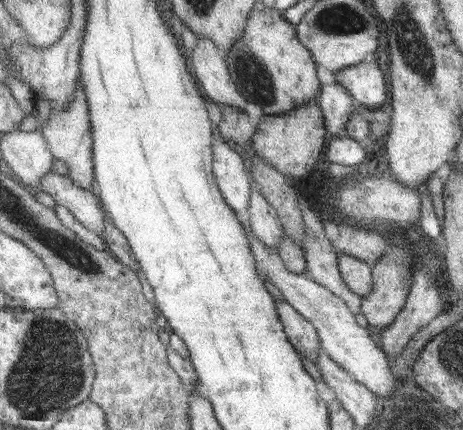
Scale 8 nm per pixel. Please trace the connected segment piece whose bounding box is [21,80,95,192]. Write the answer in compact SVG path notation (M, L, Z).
M79 80L79 90L75 92L73 102L63 112L51 112L45 122L39 120L37 114L31 114L21 122L21 132L41 132L45 140L49 142L55 158L69 164L69 176L83 186L85 190L95 190L95 162L93 162L93 128L91 128L91 112L89 112L89 100L83 82Z

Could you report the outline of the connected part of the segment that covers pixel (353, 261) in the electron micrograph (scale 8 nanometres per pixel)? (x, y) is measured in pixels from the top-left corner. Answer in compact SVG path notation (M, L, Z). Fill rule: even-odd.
M339 254L339 270L349 284L349 288L363 298L369 296L375 288L375 278L373 278L373 266L367 264L365 260L359 260L351 254Z

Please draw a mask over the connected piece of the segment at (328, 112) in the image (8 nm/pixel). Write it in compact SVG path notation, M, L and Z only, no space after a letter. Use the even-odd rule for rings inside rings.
M323 84L323 92L317 98L323 114L325 114L325 126L331 140L337 140L339 134L347 136L347 124L353 116L353 96L351 92L339 84Z

